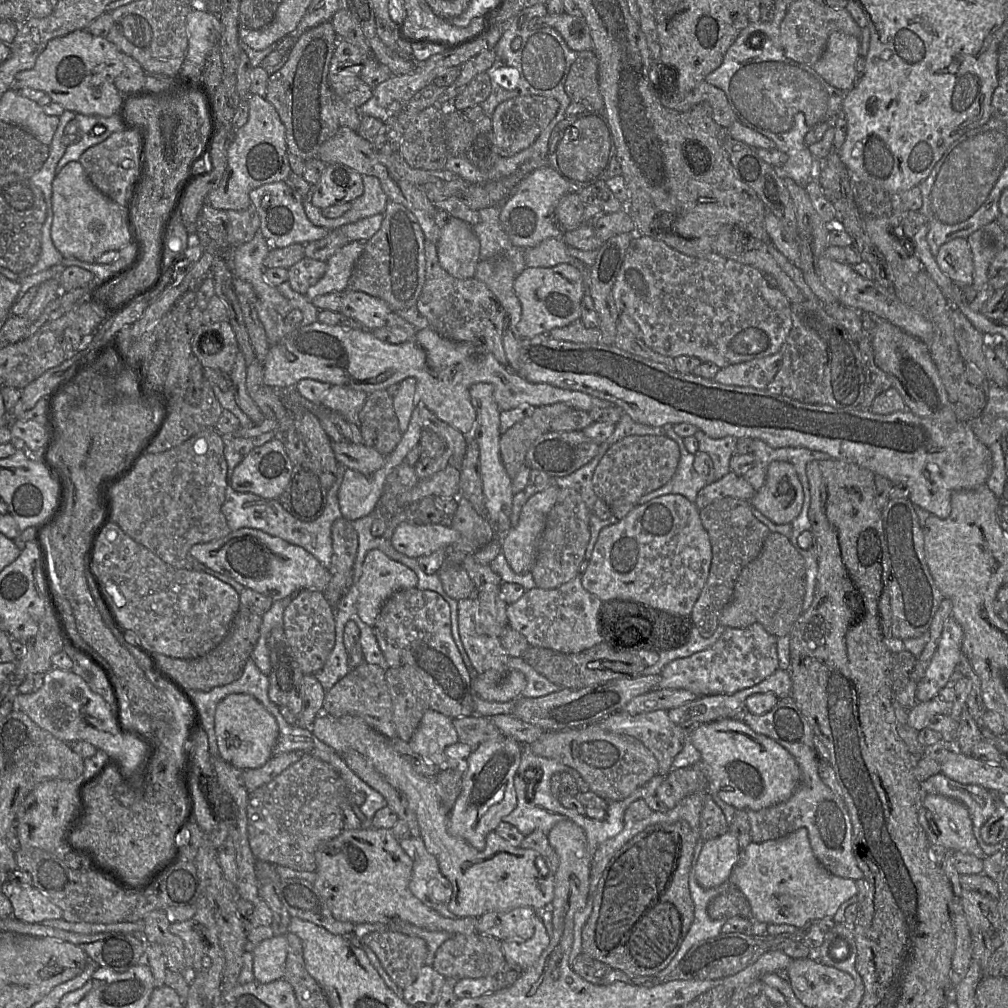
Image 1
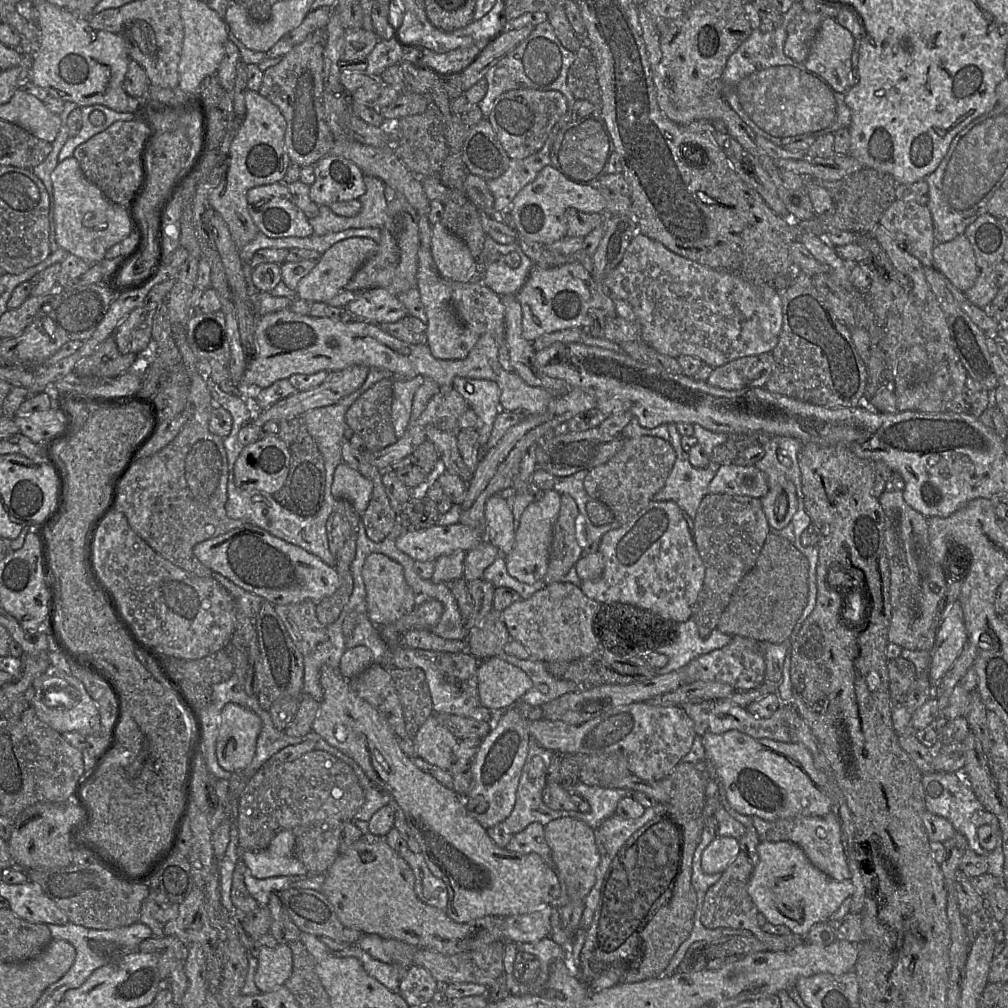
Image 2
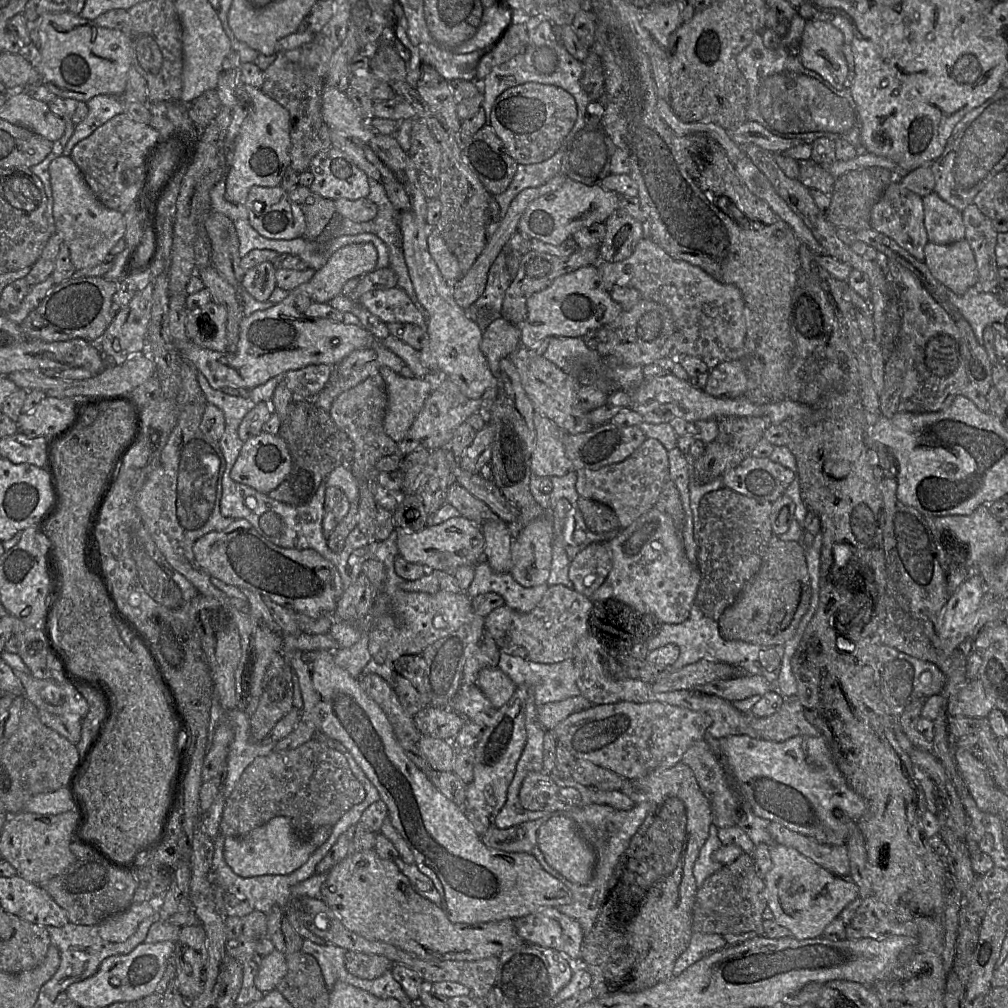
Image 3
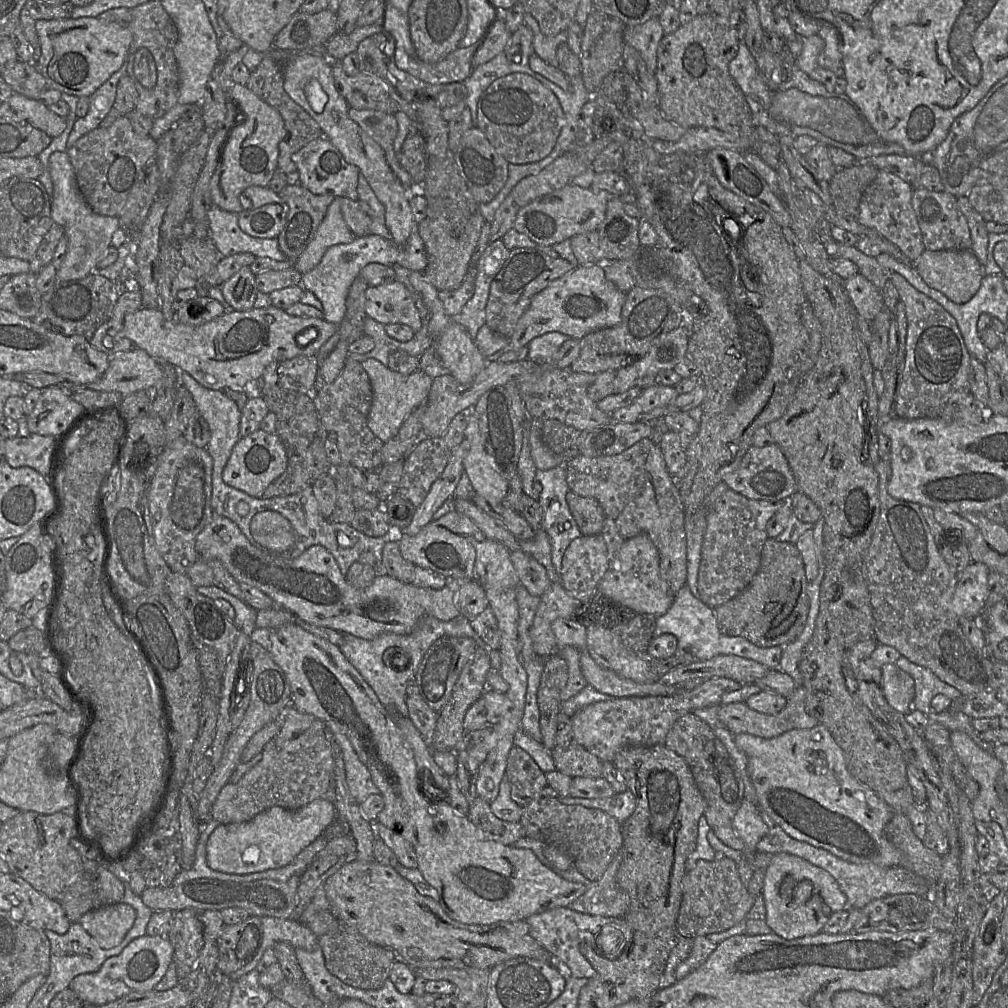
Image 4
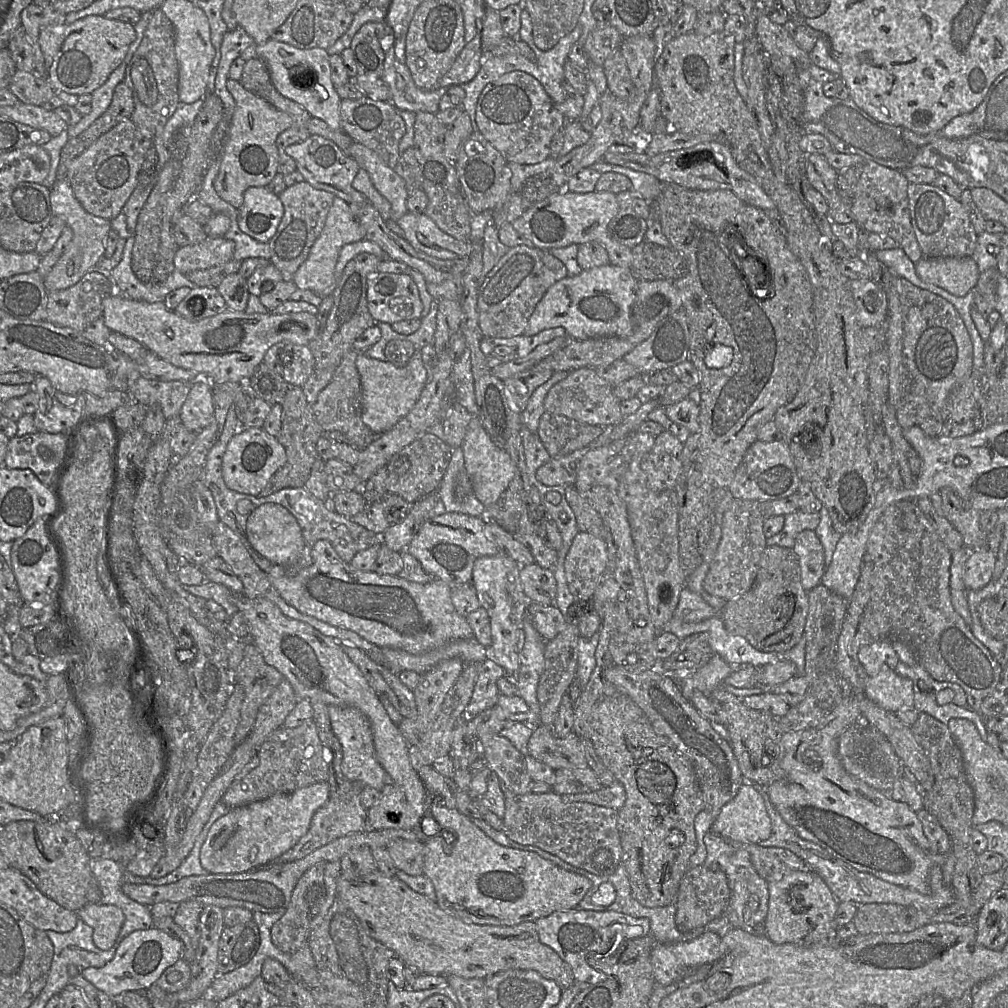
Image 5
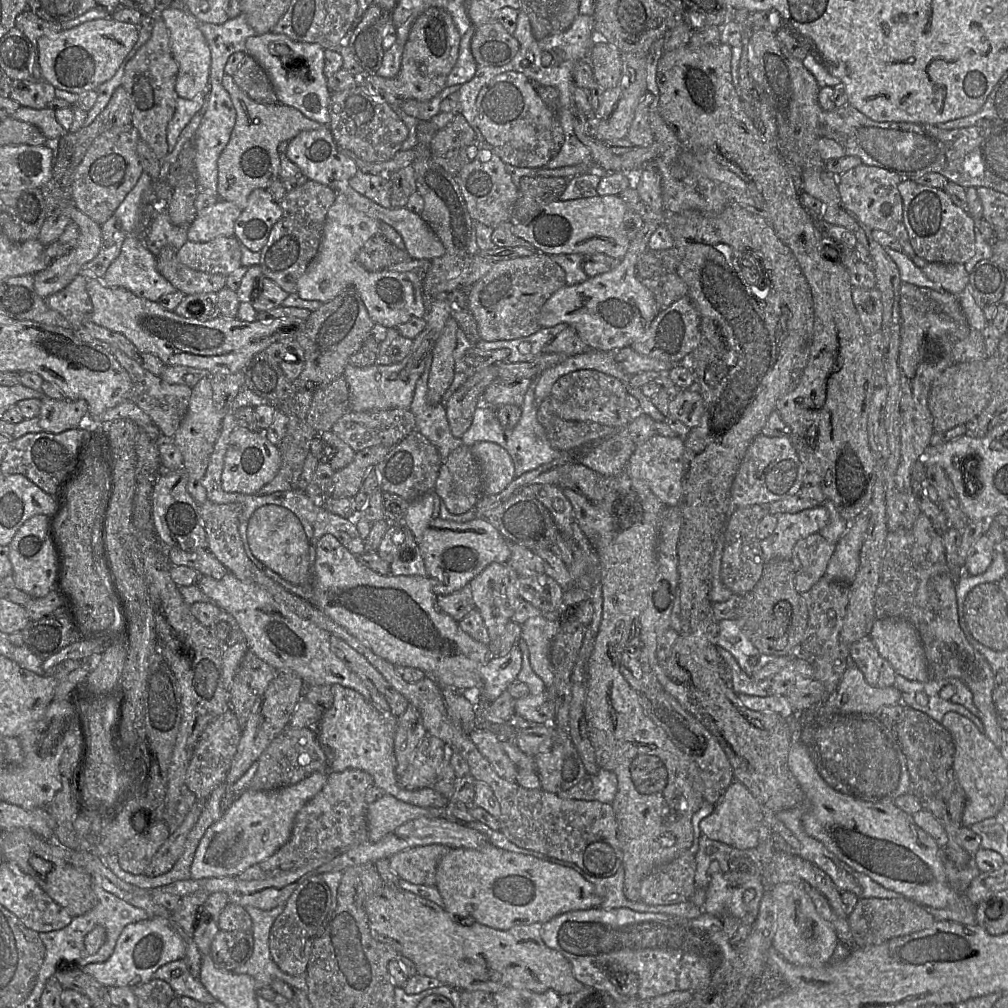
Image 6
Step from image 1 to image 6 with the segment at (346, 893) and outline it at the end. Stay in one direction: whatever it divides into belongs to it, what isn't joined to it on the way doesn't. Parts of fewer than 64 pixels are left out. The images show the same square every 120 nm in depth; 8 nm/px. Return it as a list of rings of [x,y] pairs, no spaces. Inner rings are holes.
[[[384,885],[366,898],[364,909],[368,917],[371,936],[392,946],[399,955],[409,958],[416,966],[417,974],[435,978],[442,984],[458,990],[484,991],[494,994],[506,988],[518,988],[534,993],[553,990],[560,996],[574,994],[585,986],[575,979],[569,961],[558,951],[547,947],[541,938],[541,923],[516,925],[498,930],[474,923],[462,925],[439,905],[408,892],[400,887]]]

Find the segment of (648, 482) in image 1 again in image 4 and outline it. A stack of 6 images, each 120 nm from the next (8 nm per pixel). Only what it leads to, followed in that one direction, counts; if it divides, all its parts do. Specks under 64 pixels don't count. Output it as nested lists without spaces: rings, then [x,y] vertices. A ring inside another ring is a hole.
[[[644,438],[616,455],[589,457],[579,454],[567,460],[565,466],[570,491],[582,497],[596,499],[606,517],[616,520],[625,506],[647,483],[646,460],[654,445],[651,438]]]

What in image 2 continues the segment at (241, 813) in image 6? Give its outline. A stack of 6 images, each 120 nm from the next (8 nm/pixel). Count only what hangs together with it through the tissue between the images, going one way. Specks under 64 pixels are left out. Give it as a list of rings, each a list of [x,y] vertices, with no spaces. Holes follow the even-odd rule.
[[[289,830],[279,832],[265,850],[242,851],[241,859],[256,879],[307,876],[305,866],[293,855],[295,837]]]

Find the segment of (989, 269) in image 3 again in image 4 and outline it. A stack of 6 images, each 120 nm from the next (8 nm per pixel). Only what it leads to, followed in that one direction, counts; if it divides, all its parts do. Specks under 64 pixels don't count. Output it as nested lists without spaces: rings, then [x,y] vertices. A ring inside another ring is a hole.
[[[967,196],[957,198],[957,204],[967,220],[971,235],[970,250],[975,254],[979,263],[983,266],[987,259],[988,234],[985,226],[985,220],[973,208]]]

